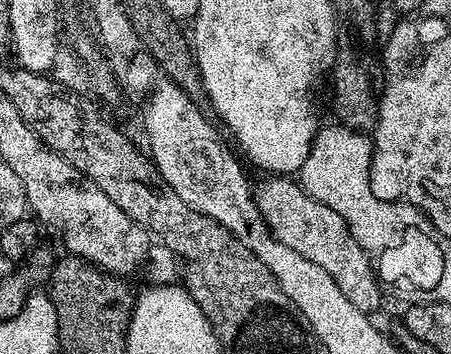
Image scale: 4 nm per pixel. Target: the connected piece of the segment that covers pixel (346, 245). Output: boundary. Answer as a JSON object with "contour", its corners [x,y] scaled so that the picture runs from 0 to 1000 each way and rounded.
{"contour":[[[610,492],[583,523],[570,531],[570,573],[574,602],[583,624],[601,647],[601,664],[610,667],[641,706],[659,706],[667,729],[685,729],[685,740],[703,740],[747,797],[756,831],[792,864],[792,876],[816,887],[831,887],[840,870],[840,836],[845,839],[845,805],[831,782],[831,749],[825,726],[796,689],[796,669],[778,658],[778,644],[721,571],[703,571],[674,537],[670,520],[627,492]]]}

